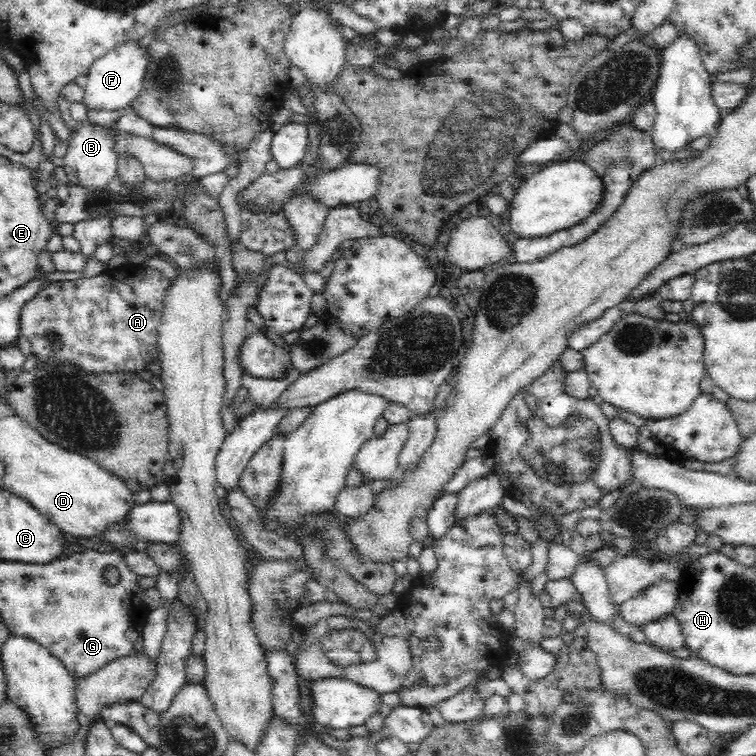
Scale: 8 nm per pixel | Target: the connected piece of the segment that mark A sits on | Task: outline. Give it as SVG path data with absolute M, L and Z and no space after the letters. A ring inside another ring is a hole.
M127 262L101 275L75 280L60 280L48 284L38 296L20 310L21 335L30 342L39 364L73 365L90 375L129 373L140 377L150 362L159 360L158 328L165 313L166 292L171 280L156 269Z

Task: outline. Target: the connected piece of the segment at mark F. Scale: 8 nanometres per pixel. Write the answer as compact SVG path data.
M138 39L118 43L112 50L103 54L92 63L84 86L86 107L100 110L120 110L128 107L142 90L148 66L152 60L148 47L140 46Z

